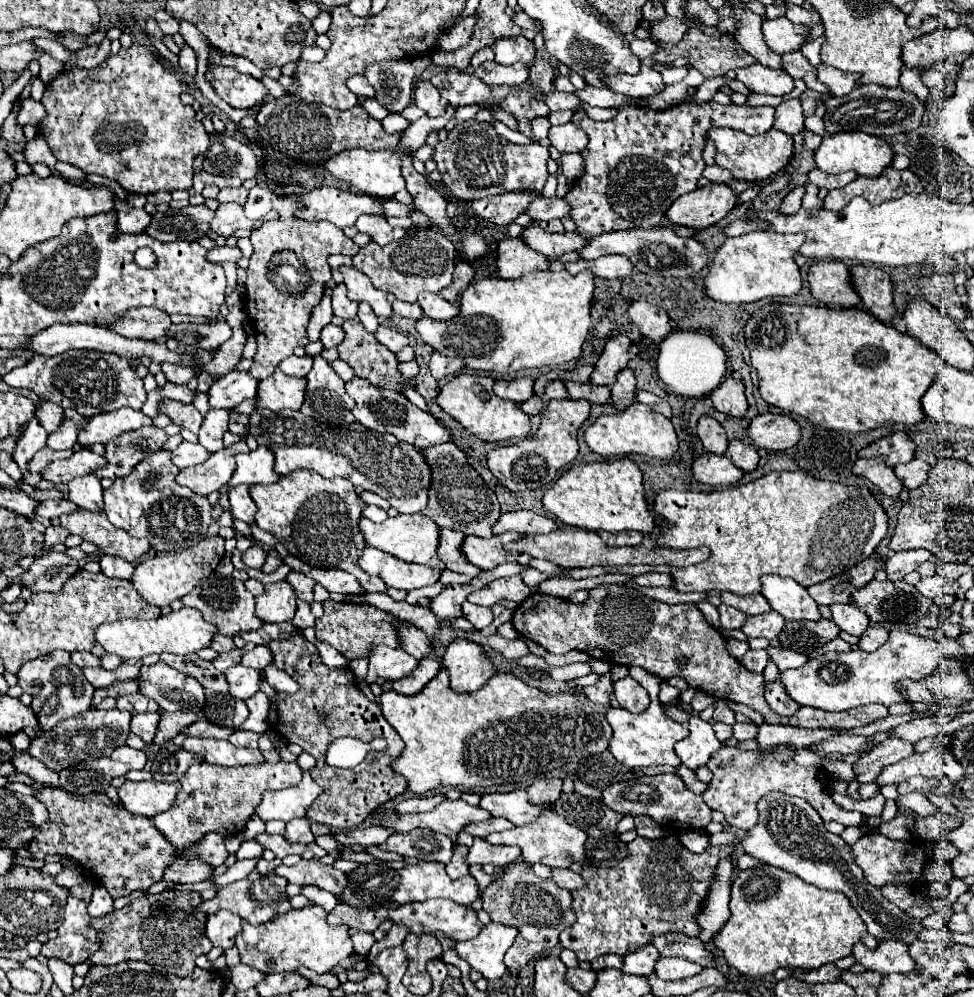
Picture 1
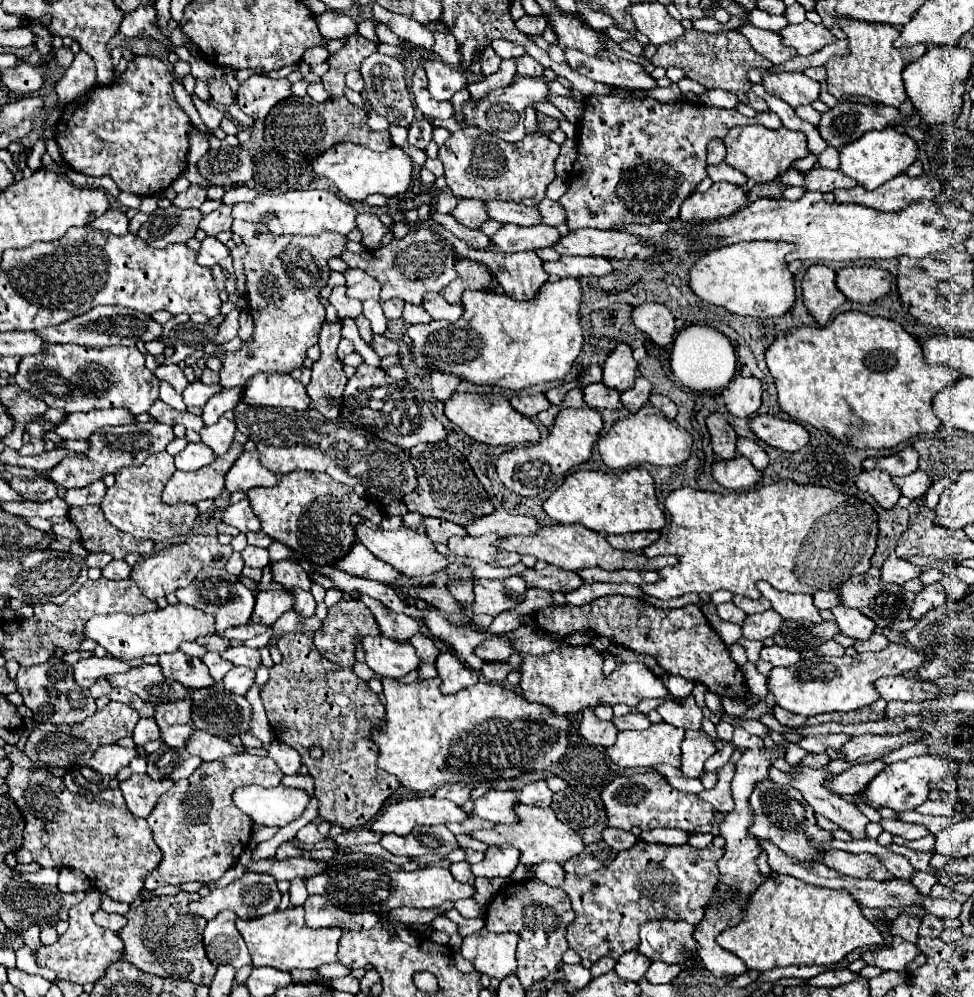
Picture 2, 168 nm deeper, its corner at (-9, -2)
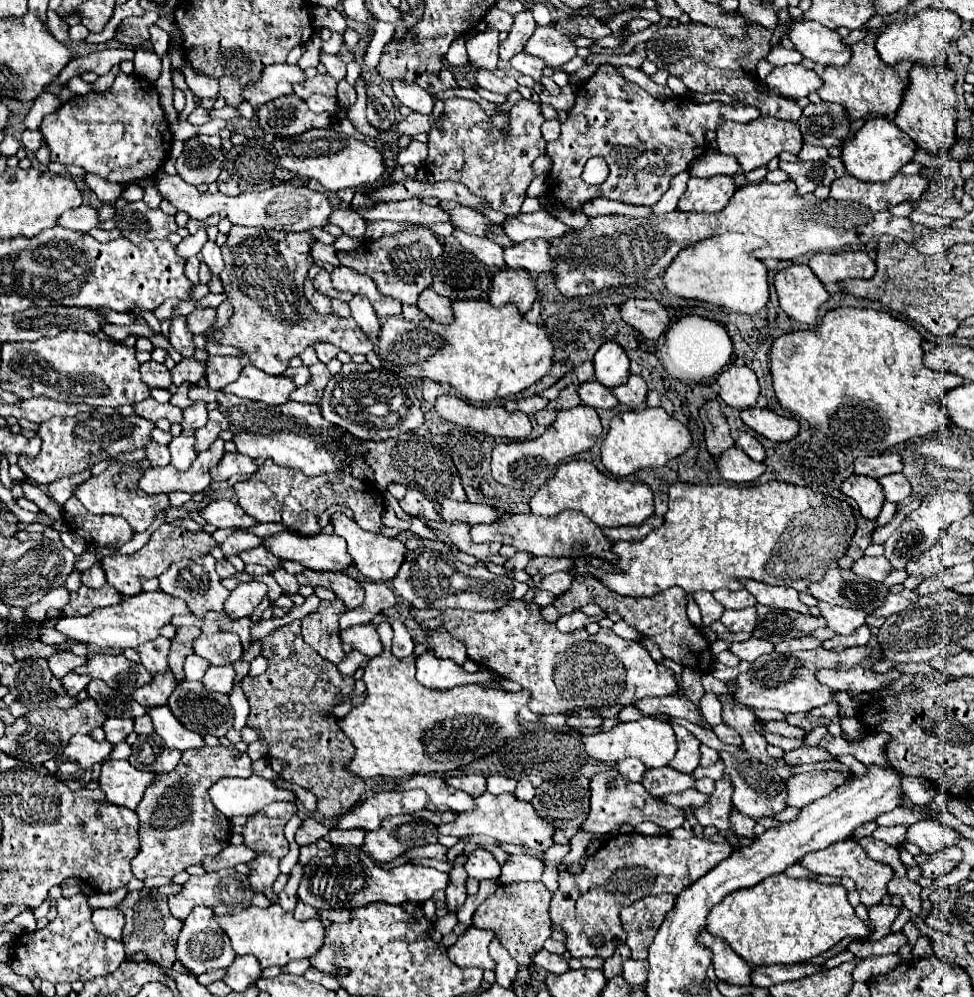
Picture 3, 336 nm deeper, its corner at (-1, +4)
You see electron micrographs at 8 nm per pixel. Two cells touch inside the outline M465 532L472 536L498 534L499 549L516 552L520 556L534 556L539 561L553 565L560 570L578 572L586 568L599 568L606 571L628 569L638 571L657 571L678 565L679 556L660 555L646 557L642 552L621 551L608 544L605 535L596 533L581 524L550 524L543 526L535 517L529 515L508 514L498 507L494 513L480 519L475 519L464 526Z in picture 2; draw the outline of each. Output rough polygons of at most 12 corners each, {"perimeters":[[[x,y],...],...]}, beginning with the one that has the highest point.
{"perimeters":[[[494,513],[464,526],[472,536],[531,536],[543,528],[535,517]],[[581,524],[506,536],[499,549],[560,570],[657,571],[679,556],[621,551]]]}

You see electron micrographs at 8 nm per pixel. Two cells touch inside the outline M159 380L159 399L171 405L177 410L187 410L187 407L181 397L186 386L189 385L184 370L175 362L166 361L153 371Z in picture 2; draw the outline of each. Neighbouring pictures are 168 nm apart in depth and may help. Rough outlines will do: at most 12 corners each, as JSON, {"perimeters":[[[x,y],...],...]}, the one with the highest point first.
{"perimeters":[[[166,361],[153,372],[167,381],[178,394],[189,385],[184,370]],[[167,381],[159,382],[159,399],[187,410],[181,394]]]}

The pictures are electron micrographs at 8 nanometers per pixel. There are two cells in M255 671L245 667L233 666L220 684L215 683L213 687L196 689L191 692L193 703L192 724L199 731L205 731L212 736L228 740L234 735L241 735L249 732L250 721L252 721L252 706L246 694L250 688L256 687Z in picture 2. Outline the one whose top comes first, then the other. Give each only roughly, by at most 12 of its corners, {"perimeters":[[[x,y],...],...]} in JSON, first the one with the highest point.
{"perimeters":[[[233,666],[221,683],[223,689],[246,696],[256,687],[255,671]],[[215,683],[191,692],[192,724],[228,740],[249,732],[252,706]]]}

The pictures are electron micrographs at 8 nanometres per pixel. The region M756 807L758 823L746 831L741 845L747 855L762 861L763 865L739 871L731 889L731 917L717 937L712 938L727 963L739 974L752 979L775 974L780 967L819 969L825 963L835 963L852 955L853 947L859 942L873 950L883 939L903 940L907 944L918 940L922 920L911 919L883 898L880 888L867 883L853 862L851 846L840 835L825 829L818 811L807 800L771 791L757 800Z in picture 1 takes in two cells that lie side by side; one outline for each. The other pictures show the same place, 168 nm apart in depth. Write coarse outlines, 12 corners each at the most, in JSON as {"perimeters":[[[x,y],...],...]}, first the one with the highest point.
{"perimeters":[[[771,791],[741,840],[763,864],[844,893],[878,940],[918,940],[807,800]],[[739,871],[712,938],[744,978],[875,949],[847,895]]]}

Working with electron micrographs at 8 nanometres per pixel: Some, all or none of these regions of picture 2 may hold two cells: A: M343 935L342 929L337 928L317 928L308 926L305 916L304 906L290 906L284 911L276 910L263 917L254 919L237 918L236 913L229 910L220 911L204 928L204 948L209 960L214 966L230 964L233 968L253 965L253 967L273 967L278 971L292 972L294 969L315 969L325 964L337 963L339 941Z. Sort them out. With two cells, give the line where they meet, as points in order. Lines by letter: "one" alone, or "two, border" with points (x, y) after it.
A: two, border (237, 918), (235, 926), (247, 946), (251, 964)

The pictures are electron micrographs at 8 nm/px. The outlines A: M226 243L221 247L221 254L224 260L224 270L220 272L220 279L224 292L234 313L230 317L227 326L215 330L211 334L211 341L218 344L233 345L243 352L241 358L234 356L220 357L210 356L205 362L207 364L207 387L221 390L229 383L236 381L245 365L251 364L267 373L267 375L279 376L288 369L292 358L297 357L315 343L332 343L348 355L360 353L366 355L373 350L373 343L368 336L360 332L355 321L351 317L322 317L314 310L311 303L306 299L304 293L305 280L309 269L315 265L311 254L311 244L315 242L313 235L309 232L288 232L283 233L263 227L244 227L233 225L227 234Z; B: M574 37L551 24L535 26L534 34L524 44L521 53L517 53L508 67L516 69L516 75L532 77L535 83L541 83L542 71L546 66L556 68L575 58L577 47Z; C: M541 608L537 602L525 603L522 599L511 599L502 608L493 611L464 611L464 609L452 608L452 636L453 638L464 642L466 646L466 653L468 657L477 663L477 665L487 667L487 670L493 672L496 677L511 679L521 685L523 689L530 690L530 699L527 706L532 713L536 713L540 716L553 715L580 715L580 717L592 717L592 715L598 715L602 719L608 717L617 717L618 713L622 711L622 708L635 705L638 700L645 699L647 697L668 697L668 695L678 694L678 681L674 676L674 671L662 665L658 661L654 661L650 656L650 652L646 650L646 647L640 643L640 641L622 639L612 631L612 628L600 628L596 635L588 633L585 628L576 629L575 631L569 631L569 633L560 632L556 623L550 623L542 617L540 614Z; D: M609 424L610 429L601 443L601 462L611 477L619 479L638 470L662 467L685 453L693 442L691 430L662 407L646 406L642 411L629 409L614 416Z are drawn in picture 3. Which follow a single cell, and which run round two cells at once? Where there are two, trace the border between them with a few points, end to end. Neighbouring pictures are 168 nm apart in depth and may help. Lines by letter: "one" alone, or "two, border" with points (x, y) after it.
A: one
B: two, border (522, 52), (541, 58), (547, 65)
C: one
D: one

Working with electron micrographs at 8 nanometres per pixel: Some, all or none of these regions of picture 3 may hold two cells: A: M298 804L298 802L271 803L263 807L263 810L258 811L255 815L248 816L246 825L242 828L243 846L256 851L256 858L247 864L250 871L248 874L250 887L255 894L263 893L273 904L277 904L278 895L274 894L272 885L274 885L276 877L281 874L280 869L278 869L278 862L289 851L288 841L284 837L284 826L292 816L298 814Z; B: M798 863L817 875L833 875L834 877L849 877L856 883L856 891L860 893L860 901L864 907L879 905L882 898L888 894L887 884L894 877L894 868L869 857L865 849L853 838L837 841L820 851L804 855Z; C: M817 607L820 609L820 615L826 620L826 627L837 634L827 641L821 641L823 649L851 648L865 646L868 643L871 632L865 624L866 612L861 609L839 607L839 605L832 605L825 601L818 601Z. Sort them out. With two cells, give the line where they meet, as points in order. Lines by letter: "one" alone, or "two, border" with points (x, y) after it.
A: one
B: one
C: two, border (864, 624), (848, 634), (837, 635)

